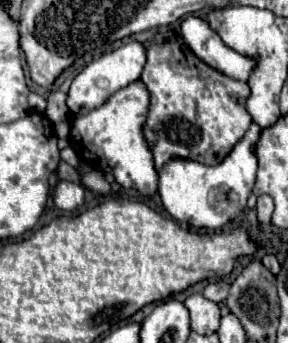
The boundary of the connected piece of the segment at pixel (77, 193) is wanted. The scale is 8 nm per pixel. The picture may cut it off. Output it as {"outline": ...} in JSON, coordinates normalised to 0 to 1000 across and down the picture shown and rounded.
{"outline":[[[208,531],[194,542],[194,606],[271,606],[292,589],[292,548],[257,531]]]}

